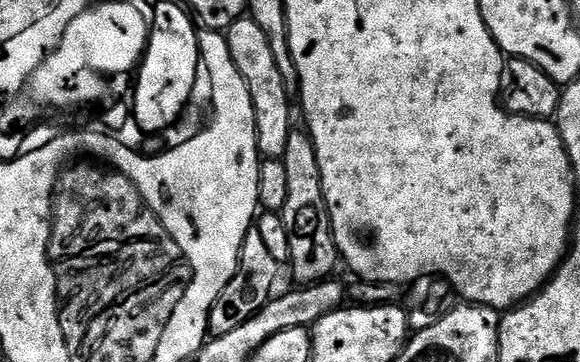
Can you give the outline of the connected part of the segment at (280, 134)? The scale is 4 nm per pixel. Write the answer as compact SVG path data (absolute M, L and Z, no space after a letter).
M251 17L239 19L229 25L226 38L230 57L250 89L256 118L256 144L260 146L261 156L264 159L283 159L286 141L294 129L294 123L292 123L292 107L288 104L291 103L290 97L286 93L286 85L282 85L282 73L278 73L270 41L266 41L266 33L258 29L258 25Z

